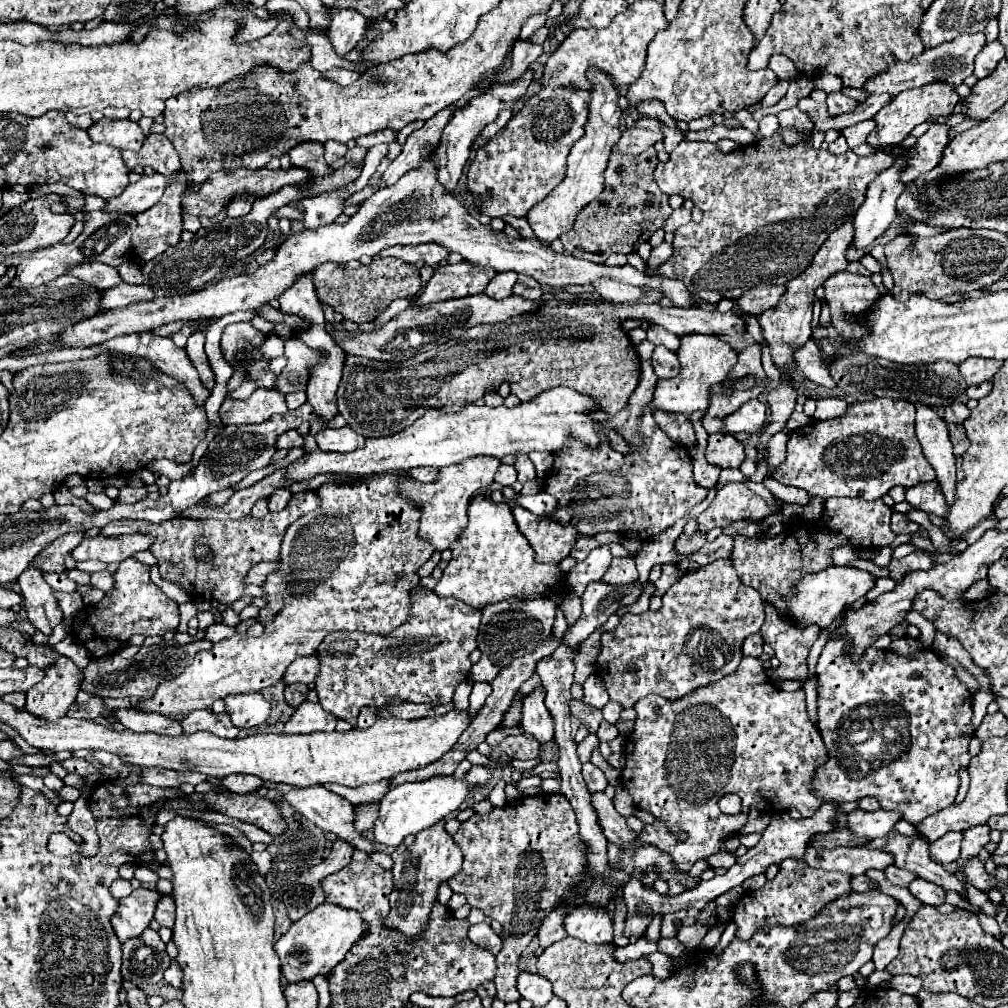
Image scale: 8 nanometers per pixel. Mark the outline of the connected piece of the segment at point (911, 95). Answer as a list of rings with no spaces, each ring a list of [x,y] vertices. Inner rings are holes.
[[[934,81],[922,87],[914,87],[908,91],[898,93],[886,107],[882,107],[874,121],[876,121],[876,131],[868,135],[866,143],[872,147],[890,147],[890,145],[898,145],[916,125],[930,121],[934,117],[940,115],[950,115],[954,105],[960,101],[960,95],[956,93],[956,85],[950,85],[946,81]]]

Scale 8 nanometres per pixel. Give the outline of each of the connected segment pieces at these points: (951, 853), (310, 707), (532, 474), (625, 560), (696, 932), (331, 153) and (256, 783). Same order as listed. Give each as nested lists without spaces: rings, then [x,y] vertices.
[[[950,831],[942,837],[938,837],[938,841],[930,843],[930,857],[942,865],[948,865],[952,861],[956,861],[960,857],[960,845],[964,839],[964,831]]]
[[[304,701],[296,707],[294,715],[282,725],[282,735],[308,735],[312,731],[334,731],[336,717],[326,713],[318,703]]]
[[[518,455],[518,461],[514,463],[516,471],[518,471],[518,481],[520,483],[526,483],[526,481],[532,481],[536,479],[536,467],[534,463],[528,459],[528,455]]]
[[[614,557],[606,575],[602,577],[602,581],[614,583],[614,585],[628,585],[636,579],[638,579],[638,571],[632,557]]]
[[[708,925],[682,926],[678,929],[676,938],[688,949],[694,949],[700,945],[702,937],[709,931]]]
[[[326,141],[324,147],[326,147],[324,159],[326,159],[330,165],[332,165],[334,161],[338,161],[340,157],[344,157],[346,151],[348,151],[348,145],[346,145],[346,143],[340,143],[340,141]]]
[[[228,775],[226,779],[222,779],[222,785],[232,793],[244,795],[262,787],[262,779],[258,779],[256,775]]]

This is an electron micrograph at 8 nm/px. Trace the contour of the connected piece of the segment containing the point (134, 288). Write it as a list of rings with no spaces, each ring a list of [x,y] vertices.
[[[120,283],[118,287],[102,291],[102,311],[116,309],[116,307],[126,307],[130,303],[148,301],[148,299],[154,299],[154,291],[150,287]]]

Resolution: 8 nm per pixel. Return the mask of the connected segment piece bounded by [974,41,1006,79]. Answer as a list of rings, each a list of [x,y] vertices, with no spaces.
[[[992,41],[988,43],[978,55],[976,55],[976,65],[974,65],[974,75],[978,79],[990,75],[990,71],[994,71],[994,67],[998,65],[998,61],[1006,55],[1004,47],[1000,41]]]

